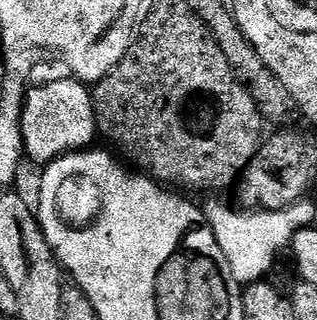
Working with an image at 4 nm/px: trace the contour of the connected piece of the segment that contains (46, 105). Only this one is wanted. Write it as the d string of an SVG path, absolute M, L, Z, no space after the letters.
M65 76L57 82L48 82L45 86L33 85L27 91L24 99L24 110L20 114L20 131L24 137L24 153L30 159L47 164L55 158L61 158L63 154L73 154L76 150L86 150L93 145L92 142L98 138L98 127L96 124L96 109L92 106L92 90L85 83L71 77Z

